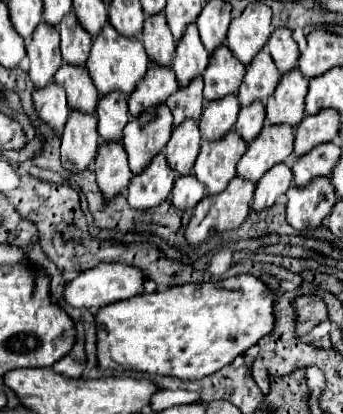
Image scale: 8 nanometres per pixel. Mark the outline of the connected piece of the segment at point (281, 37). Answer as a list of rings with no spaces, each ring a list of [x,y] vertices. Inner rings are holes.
[[[282,26],[282,28],[274,28],[270,40],[268,40],[268,52],[272,56],[272,60],[276,62],[280,74],[286,74],[286,70],[296,68],[298,62],[298,44],[292,38],[292,30]]]

